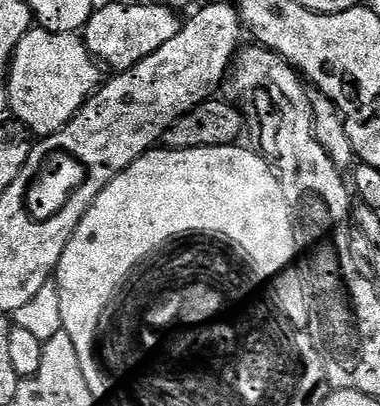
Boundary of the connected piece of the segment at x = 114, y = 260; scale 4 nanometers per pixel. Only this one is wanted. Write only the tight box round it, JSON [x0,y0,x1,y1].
[53,144,297,359]

